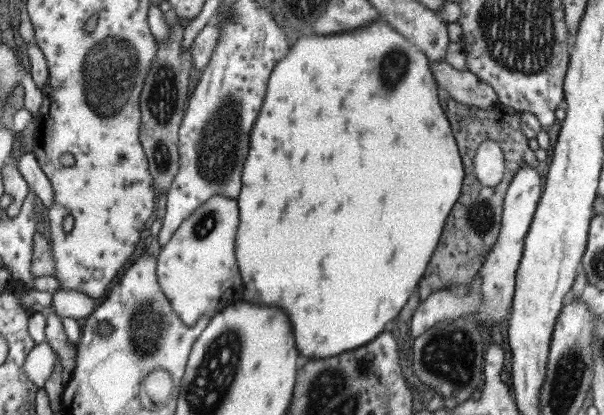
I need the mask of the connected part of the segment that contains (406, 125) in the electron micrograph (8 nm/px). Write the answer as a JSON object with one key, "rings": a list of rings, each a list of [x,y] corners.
{"rings":[[[385,19],[375,20],[375,22],[371,22],[371,24],[349,31],[301,37],[297,43],[290,46],[287,55],[285,55],[275,68],[273,68],[273,71],[271,71],[271,77],[269,77],[266,91],[267,95],[265,95],[263,107],[261,107],[261,113],[259,113],[259,117],[257,117],[257,121],[255,121],[253,131],[251,131],[251,149],[249,149],[249,157],[247,157],[247,161],[245,161],[245,167],[243,167],[241,191],[236,199],[239,208],[239,227],[235,241],[235,258],[237,258],[239,272],[241,272],[241,280],[243,280],[242,297],[245,297],[243,300],[253,301],[253,303],[279,305],[287,315],[291,315],[291,323],[293,323],[293,325],[291,325],[291,331],[293,331],[296,337],[297,351],[308,359],[328,358],[365,345],[375,339],[384,331],[385,325],[387,325],[389,321],[398,317],[401,309],[403,309],[403,306],[407,303],[407,299],[411,297],[411,293],[414,293],[418,289],[423,273],[425,273],[426,267],[431,261],[431,256],[433,256],[440,242],[439,237],[441,237],[447,217],[449,217],[464,187],[464,165],[458,151],[455,137],[452,133],[452,128],[450,127],[450,122],[446,119],[446,114],[439,104],[439,96],[437,95],[439,89],[437,87],[437,82],[435,82],[433,70],[431,70],[429,58],[427,58],[427,55],[423,53],[423,50],[421,50],[419,46],[416,46],[409,38],[405,38],[403,34],[399,34],[399,32],[391,27]]]}

